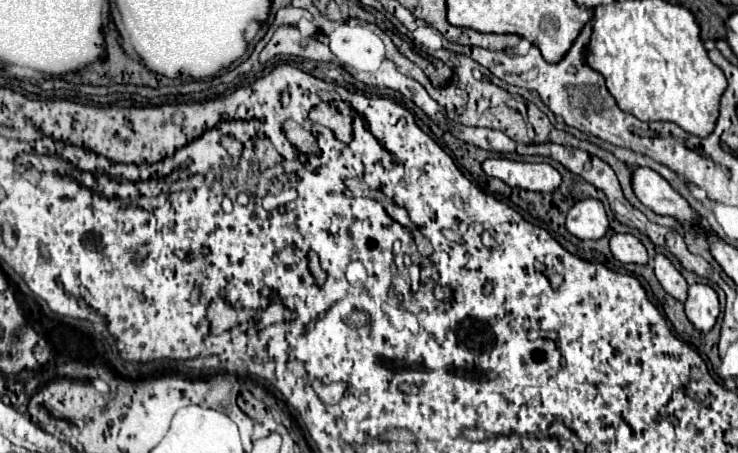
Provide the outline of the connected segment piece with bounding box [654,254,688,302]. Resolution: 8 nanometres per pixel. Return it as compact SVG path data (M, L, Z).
M664 254L654 256L654 274L670 296L674 296L678 302L684 302L688 284L684 280L684 276L674 268L674 264Z

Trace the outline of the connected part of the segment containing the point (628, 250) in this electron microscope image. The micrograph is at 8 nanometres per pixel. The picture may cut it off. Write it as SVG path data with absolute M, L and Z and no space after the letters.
M614 234L610 238L610 250L616 260L620 262L634 262L634 264L646 264L648 252L646 246L634 236L634 234Z

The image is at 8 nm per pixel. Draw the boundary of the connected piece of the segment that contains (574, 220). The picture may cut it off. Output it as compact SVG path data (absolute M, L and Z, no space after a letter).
M586 198L576 202L566 216L566 228L582 240L602 238L608 230L608 216L604 204L598 198Z

